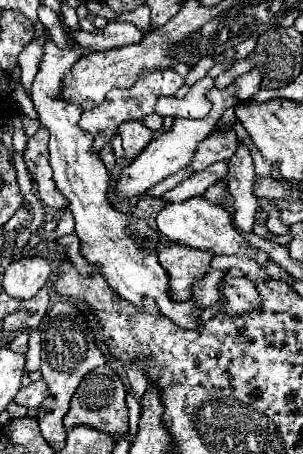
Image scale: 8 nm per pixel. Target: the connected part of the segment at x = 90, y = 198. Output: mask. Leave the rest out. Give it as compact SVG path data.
M49 40L45 46L45 54L39 64L39 74L35 76L33 88L31 88L31 100L35 104L35 110L39 114L41 124L49 130L49 164L53 170L53 180L57 184L57 190L69 200L69 210L75 218L75 232L81 240L81 254L91 262L97 264L99 270L103 270L103 276L107 276L109 286L125 300L129 300L135 306L141 306L143 296L151 296L159 310L167 314L177 326L183 328L195 328L199 326L197 316L201 314L201 308L197 308L193 302L173 302L169 298L169 278L167 272L159 266L155 258L155 246L157 230L153 230L145 218L137 218L135 214L123 214L109 206L107 202L107 190L109 190L109 172L99 160L97 154L91 152L91 134L83 132L79 128L81 108L75 104L67 104L65 100L59 100L57 94L61 90L61 76L71 70L71 66L83 56L79 50L73 48L57 48L53 40Z

